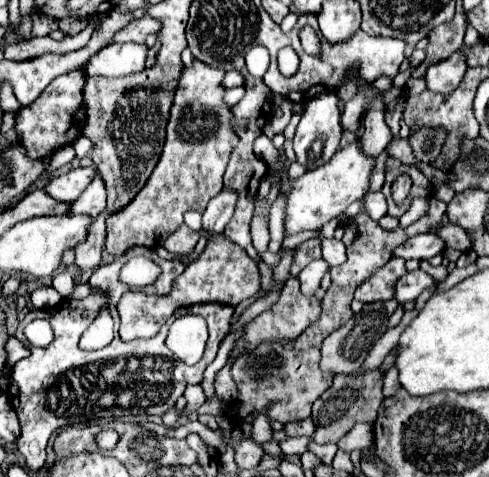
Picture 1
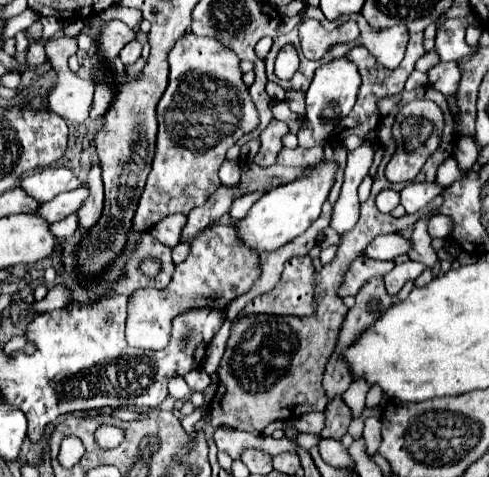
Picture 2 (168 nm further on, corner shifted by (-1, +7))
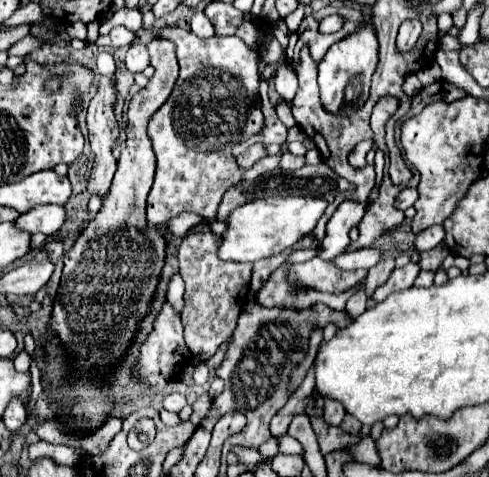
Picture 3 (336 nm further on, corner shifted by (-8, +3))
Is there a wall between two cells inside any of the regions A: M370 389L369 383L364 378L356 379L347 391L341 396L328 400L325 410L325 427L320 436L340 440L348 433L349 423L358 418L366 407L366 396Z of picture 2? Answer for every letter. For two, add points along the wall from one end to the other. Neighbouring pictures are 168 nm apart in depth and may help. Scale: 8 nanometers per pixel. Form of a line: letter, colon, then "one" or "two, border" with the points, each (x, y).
A: two, border (339, 396), (348, 406), (354, 417)

